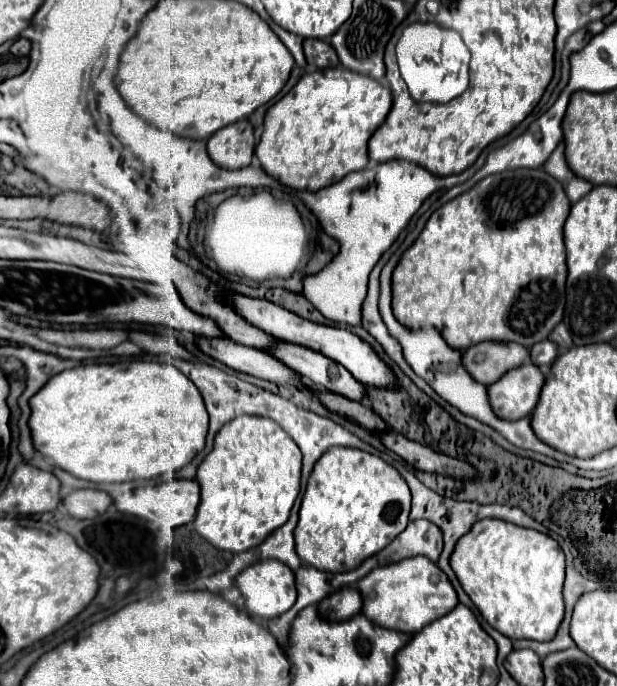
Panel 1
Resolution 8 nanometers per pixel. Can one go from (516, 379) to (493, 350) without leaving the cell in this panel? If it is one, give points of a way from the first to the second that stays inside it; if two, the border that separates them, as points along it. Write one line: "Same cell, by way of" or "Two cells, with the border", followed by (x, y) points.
Two cells, with the border (487, 386), (497, 383), (498, 379), (501, 379), (508, 371), (520, 367), (520, 365), (529, 360)

